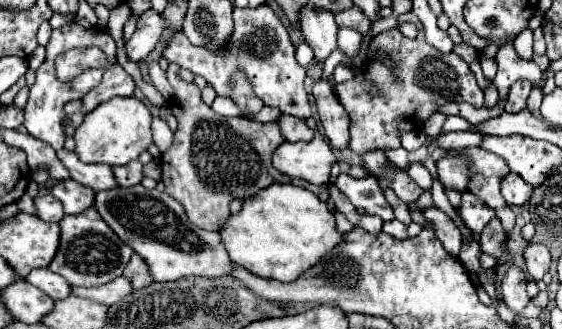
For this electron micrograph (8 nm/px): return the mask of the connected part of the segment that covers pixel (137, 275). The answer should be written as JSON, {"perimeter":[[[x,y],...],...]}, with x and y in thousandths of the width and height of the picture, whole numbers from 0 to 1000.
{"perimeter":[[[235,772],[235,784],[231,784],[231,796],[224,802],[217,839],[231,851],[231,863],[235,863],[238,881],[270,863],[270,845],[263,839],[263,809],[256,809],[256,790],[253,790],[249,778],[242,778],[242,772]]]}

